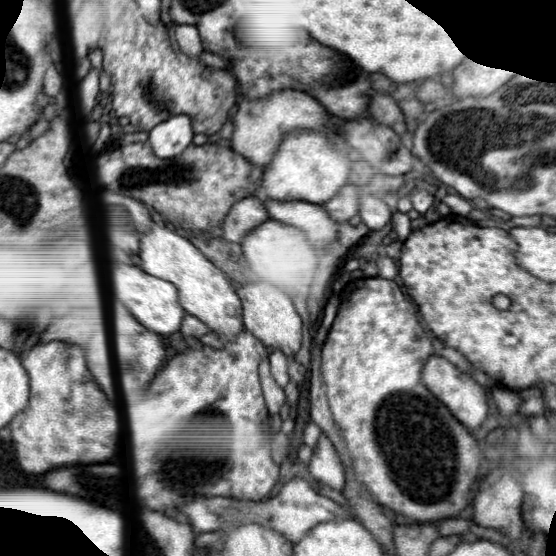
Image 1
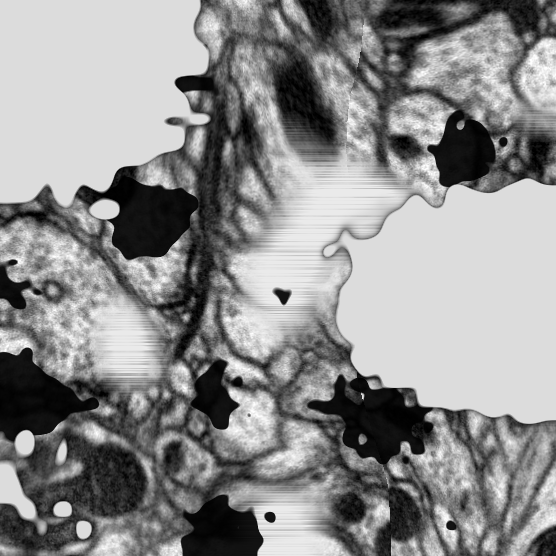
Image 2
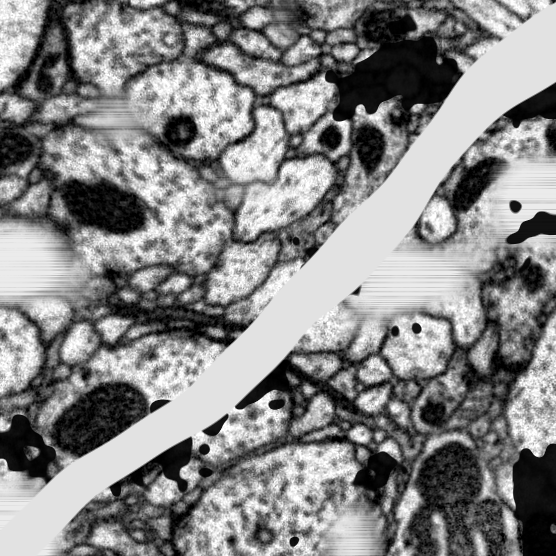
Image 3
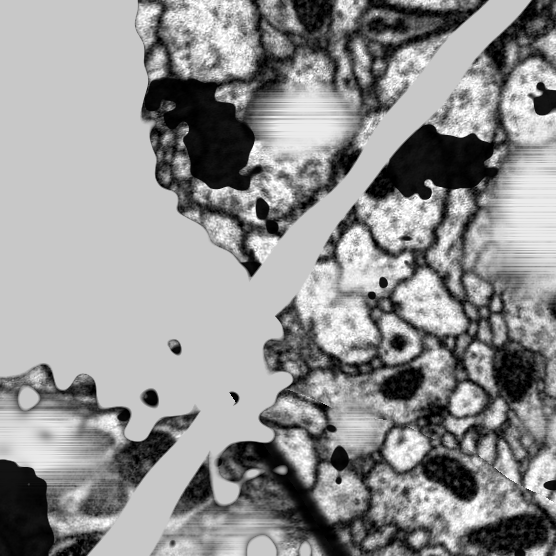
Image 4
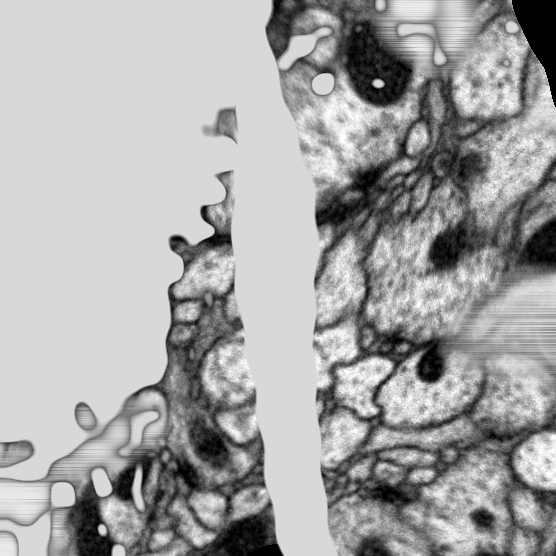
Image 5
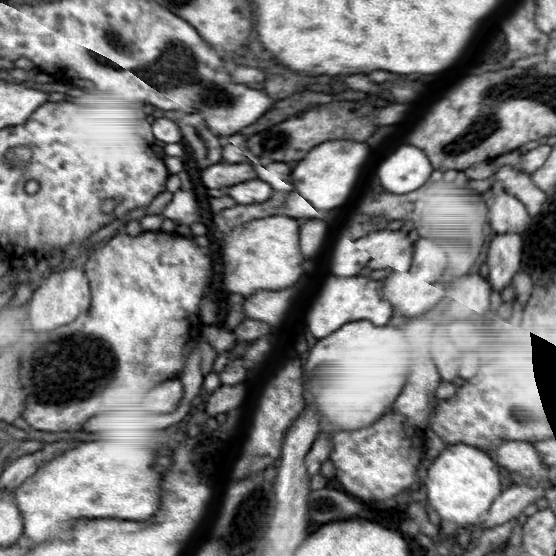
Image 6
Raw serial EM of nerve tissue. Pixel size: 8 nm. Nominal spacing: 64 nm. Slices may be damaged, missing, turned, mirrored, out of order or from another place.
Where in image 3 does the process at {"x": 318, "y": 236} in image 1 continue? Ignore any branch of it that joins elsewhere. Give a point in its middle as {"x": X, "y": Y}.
{"x": 369, "y": 340}

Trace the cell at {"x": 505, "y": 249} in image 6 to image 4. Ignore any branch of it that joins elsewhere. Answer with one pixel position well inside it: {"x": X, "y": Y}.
{"x": 478, "y": 360}

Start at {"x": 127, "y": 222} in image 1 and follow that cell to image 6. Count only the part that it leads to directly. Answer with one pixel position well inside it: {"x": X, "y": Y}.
{"x": 430, "y": 260}

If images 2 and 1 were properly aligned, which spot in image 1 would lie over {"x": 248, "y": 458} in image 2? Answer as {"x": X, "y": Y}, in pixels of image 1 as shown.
{"x": 317, "y": 128}

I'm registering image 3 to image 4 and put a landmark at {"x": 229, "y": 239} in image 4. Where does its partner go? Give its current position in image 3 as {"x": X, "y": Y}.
{"x": 243, "y": 249}

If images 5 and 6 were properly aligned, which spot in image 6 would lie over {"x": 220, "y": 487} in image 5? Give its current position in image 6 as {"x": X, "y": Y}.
{"x": 483, "y": 226}

